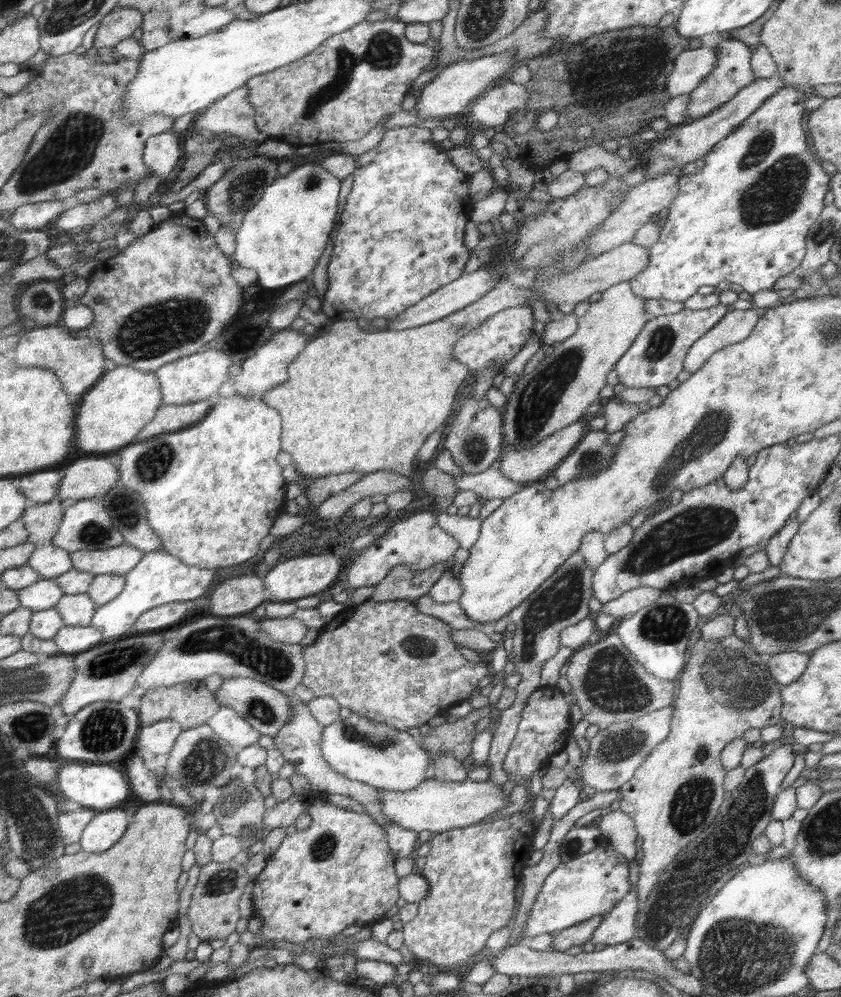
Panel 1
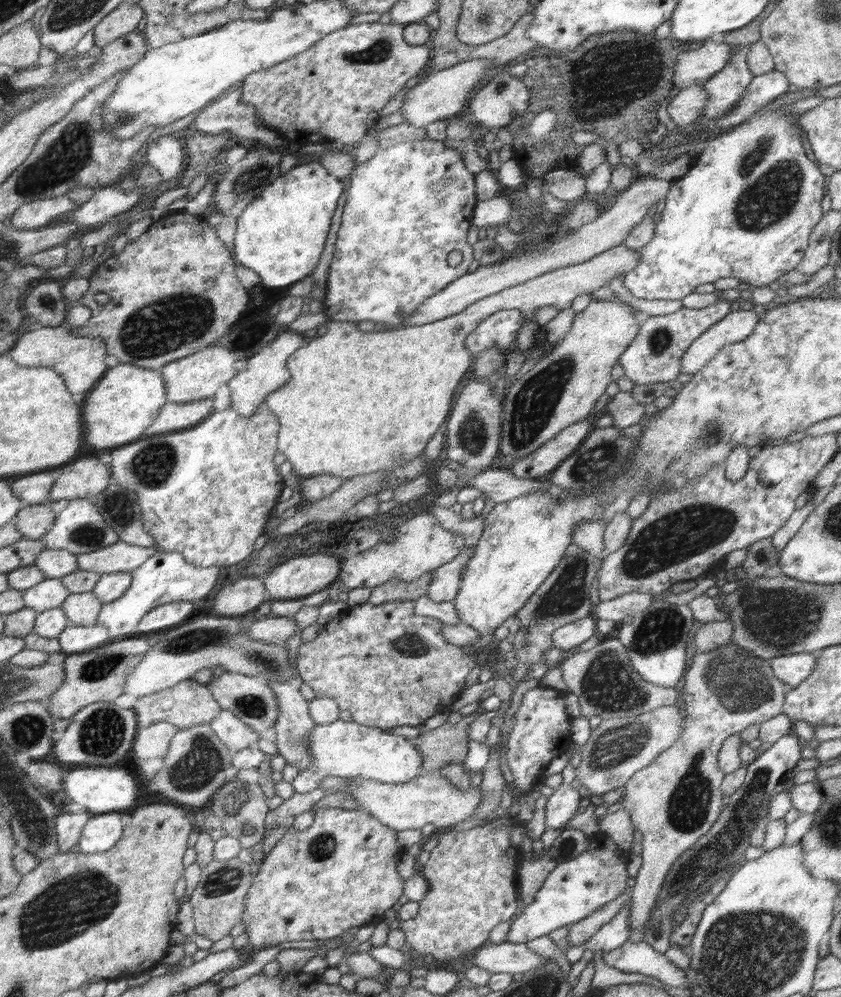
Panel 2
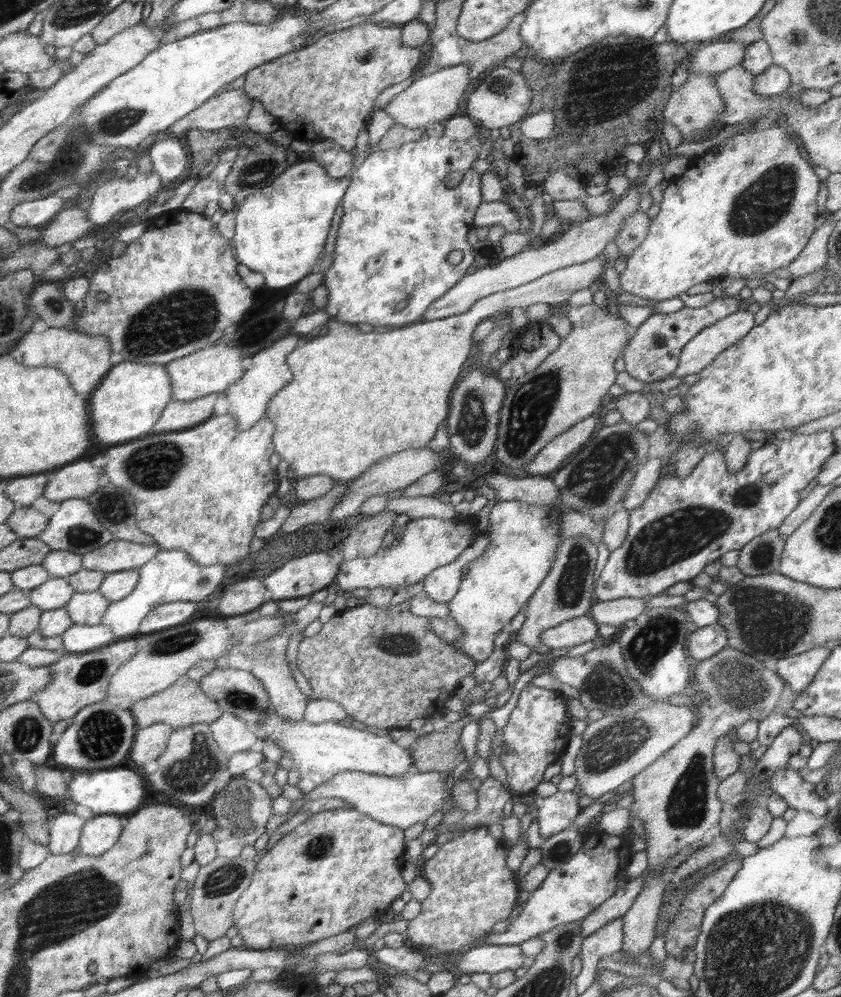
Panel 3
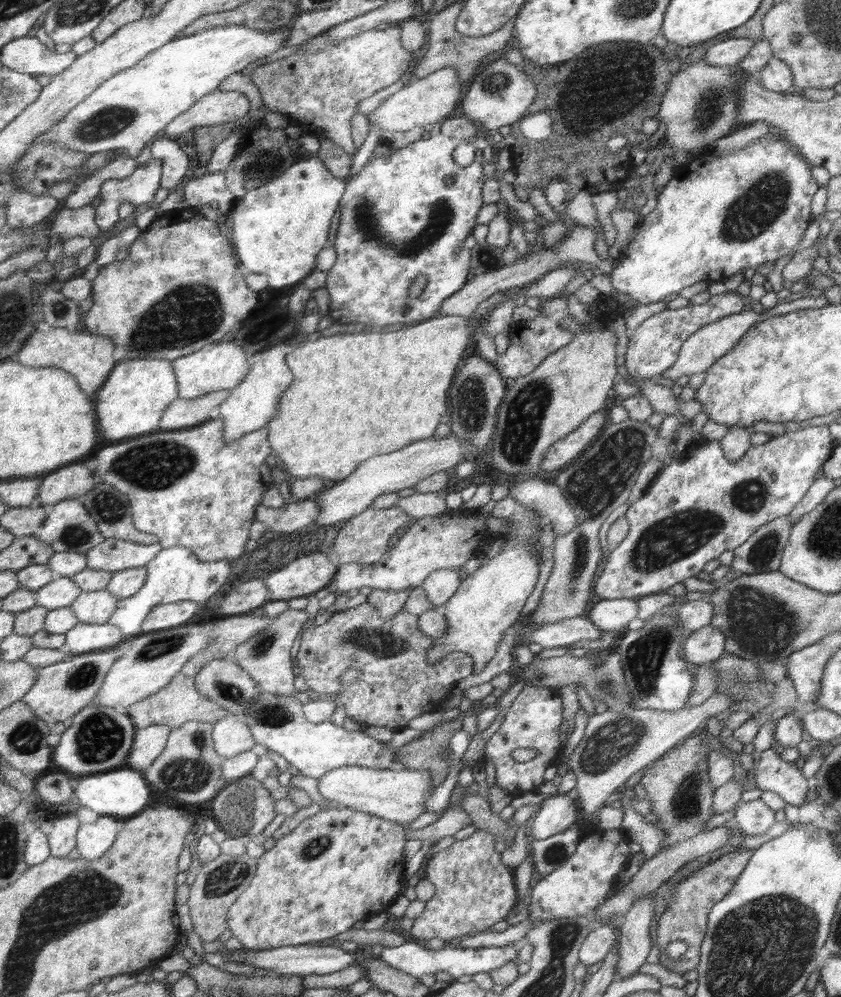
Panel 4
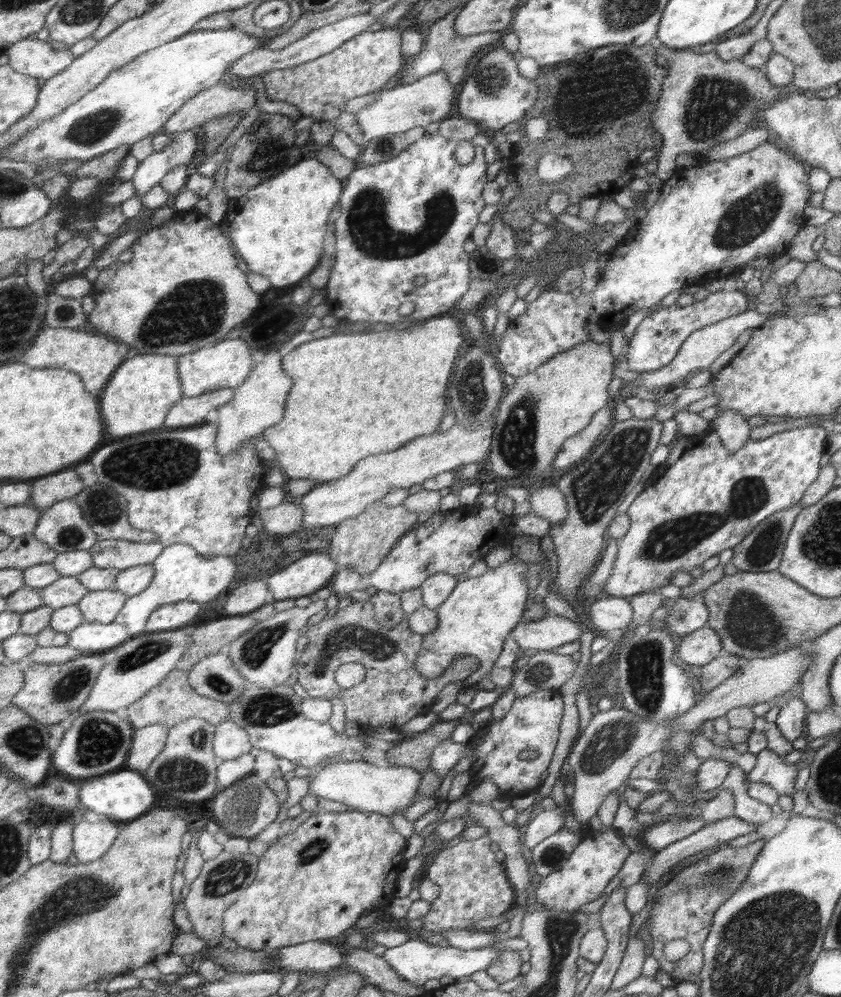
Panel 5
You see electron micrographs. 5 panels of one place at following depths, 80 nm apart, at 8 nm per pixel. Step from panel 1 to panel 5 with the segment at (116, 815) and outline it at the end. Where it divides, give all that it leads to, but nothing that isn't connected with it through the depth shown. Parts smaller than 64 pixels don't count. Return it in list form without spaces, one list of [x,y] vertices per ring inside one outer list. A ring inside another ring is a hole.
[[[76,820],[72,828],[72,852],[80,863],[89,863],[104,856],[118,837],[116,822],[94,824]]]

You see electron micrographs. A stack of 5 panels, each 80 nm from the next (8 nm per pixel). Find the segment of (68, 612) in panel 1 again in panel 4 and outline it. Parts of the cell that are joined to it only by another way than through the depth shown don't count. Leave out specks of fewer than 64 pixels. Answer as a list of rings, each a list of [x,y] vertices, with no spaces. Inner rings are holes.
[[[106,588],[94,592],[84,592],[70,604],[70,608],[80,623],[108,623],[120,598],[112,596]]]

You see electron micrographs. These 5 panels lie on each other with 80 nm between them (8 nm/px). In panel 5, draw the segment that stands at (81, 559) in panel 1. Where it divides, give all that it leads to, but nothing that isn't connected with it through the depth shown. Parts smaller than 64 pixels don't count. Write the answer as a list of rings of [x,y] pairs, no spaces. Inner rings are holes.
[[[106,539],[91,547],[90,554],[96,568],[116,568],[123,571],[139,564],[150,564],[165,549],[160,540],[136,542],[124,539]]]

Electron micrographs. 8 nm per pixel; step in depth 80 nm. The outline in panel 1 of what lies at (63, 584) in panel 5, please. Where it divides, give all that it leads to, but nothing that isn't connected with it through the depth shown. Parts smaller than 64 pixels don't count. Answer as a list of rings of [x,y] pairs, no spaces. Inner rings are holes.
[[[55,578],[40,579],[38,582],[17,591],[18,600],[24,608],[33,612],[46,610],[56,606],[64,596],[64,591],[58,586]]]

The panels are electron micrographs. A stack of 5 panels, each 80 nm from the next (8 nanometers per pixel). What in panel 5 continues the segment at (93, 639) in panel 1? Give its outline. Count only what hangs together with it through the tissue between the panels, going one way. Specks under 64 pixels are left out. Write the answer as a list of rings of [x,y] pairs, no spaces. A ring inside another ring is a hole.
[[[84,621],[78,628],[69,632],[67,645],[80,650],[82,654],[102,654],[126,642],[129,638],[131,637],[128,636],[123,624]]]

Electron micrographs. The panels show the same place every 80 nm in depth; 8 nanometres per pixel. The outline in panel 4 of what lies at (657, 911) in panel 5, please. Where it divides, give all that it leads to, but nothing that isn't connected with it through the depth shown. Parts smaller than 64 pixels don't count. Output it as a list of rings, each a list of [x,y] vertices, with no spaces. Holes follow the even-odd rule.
[[[738,849],[733,853],[718,858],[712,863],[708,863],[706,867],[699,869],[698,872],[691,874],[678,884],[674,889],[674,900],[668,905],[668,909],[662,913],[659,921],[656,946],[660,950],[659,963],[662,966],[665,966],[670,972],[675,971],[678,974],[698,967],[702,956],[704,935],[707,932],[707,916],[710,914],[711,908],[735,886],[736,880],[746,870],[747,864],[754,854],[755,850],[752,849]],[[676,940],[684,941],[688,945],[688,950],[680,958],[671,961],[665,952],[668,944]]]

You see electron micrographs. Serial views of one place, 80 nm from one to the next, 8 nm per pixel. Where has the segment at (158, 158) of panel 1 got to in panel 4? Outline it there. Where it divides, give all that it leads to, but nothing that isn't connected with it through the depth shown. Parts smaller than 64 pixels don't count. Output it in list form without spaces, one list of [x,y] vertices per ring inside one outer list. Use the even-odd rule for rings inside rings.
[[[175,138],[157,139],[149,147],[152,158],[161,160],[161,187],[169,191],[182,186],[185,183],[182,177],[188,170],[188,155],[180,149]]]

